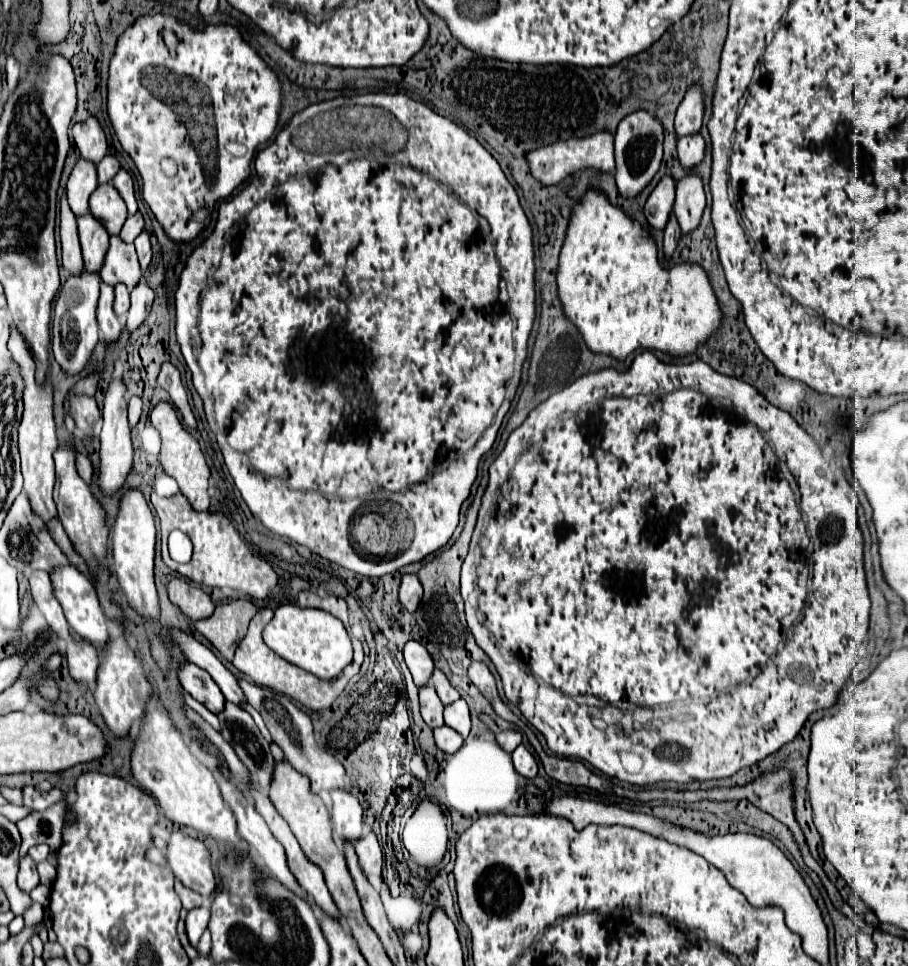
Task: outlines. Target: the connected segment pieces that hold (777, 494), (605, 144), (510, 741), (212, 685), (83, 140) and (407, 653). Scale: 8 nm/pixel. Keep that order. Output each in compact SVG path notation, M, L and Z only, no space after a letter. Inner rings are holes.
M642 352L634 358L632 368L626 374L608 368L596 374L582 376L562 392L556 392L536 410L532 410L528 420L508 437L506 448L498 456L498 462L502 464L502 460L508 460L508 454L520 456L514 466L508 466L506 462L500 470L496 468L498 464L492 466L492 472L506 474L500 486L494 486L494 480L488 490L490 494L486 492L484 512L478 518L474 542L462 568L462 596L466 602L468 628L472 630L476 644L494 662L502 678L506 698L516 704L520 712L530 720L530 724L534 724L546 736L546 744L554 754L582 758L600 772L638 786L662 780L692 782L730 778L740 768L746 768L776 752L784 744L792 742L812 712L830 708L836 702L836 694L848 678L861 682L877 667L878 664L870 670L868 666L869 633L862 633L868 628L870 610L864 569L864 540L860 530L860 527L864 527L862 522L866 518L856 490L850 484L840 484L840 468L843 468L840 450L836 448L834 454L824 454L824 450L818 448L818 442L814 442L788 412L772 406L750 384L742 384L736 378L714 372L702 360L690 364L664 364L658 362L654 354ZM778 462L788 466L800 492L799 499L796 499L800 518L790 520L790 524L788 482L780 478ZM488 500L492 502L492 508L486 512ZM808 534L814 544L814 584L810 592L806 592L806 568L798 558L804 550L802 536ZM576 696L596 696L606 704L628 700L636 706L652 708L652 714L646 716L644 724L630 738L620 738L616 736L618 726L614 718L610 718L606 730L594 728L592 718L596 718L596 714L592 706L576 702ZM624 752L634 752L642 758L644 766L638 774L630 774L624 770L620 762L620 756Z
M604 130L604 132L596 132L592 136L570 138L560 144L542 146L528 154L528 162L530 162L532 176L538 178L542 184L558 184L568 174L572 174L574 170L580 170L580 168L598 168L602 172L614 172L614 134L612 132L608 134Z
M506 730L496 734L496 740L506 752L514 752L522 744L522 734L518 730Z
M182 662L178 666L178 680L188 694L192 694L214 714L218 714L224 708L224 696L220 688L216 688L216 682L208 676L208 672L204 672L202 668L196 668L196 664Z
M88 118L82 124L74 124L72 134L74 134L74 142L80 150L82 160L98 164L108 154L106 136L96 118Z
M410 640L404 646L404 660L412 672L414 684L424 686L430 680L432 670L434 670L434 662L432 662L432 656L428 654L428 650L420 642Z

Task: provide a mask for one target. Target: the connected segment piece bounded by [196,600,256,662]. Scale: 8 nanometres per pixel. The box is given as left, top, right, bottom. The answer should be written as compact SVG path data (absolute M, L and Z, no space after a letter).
M234 600L228 604L218 604L210 618L196 622L196 628L228 662L232 662L236 644L246 636L254 614L256 606L250 600Z

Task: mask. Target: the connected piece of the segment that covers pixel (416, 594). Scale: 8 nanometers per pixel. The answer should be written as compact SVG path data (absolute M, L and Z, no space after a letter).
M404 574L400 584L400 602L408 612L414 612L422 598L422 584L416 574Z

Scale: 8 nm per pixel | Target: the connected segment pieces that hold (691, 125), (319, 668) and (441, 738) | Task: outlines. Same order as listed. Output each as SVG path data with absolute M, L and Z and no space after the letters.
M692 84L686 90L684 100L678 106L676 112L676 134L678 136L686 136L686 134L694 134L702 128L702 120L704 120L704 90L700 84Z
M282 604L276 608L274 618L264 628L264 642L284 660L312 672L318 678L336 678L346 664L352 662L352 644L338 618L324 610L300 608L296 604Z
M446 724L434 730L434 740L436 740L436 746L446 754L456 752L464 742L464 738L454 728L448 728Z

